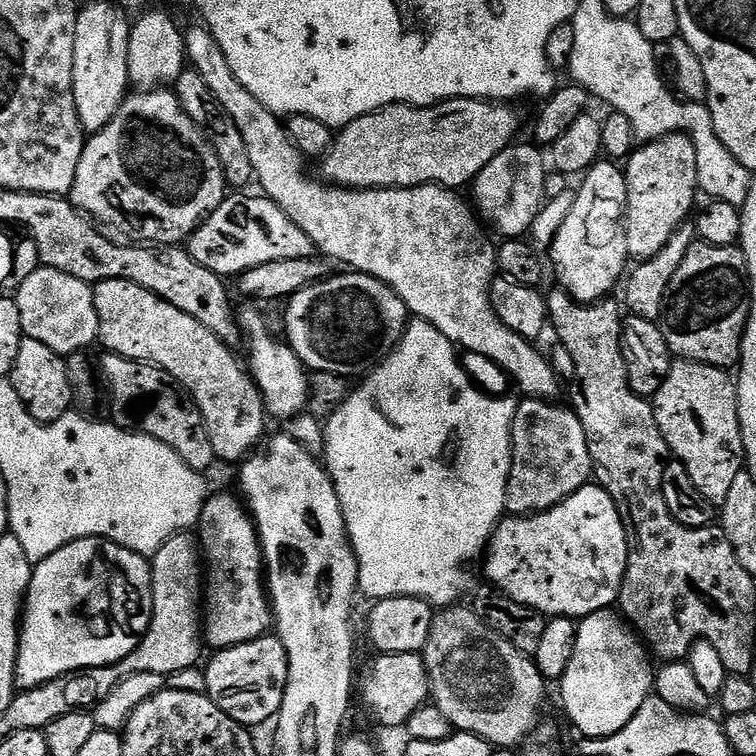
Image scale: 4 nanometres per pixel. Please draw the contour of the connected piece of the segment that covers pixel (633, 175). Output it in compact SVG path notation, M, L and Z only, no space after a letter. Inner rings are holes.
M671 132L669 136L641 143L628 157L624 177L628 191L628 209L624 215L628 255L636 262L649 260L654 258L654 254L658 254L658 250L662 250L662 246L666 246L666 242L670 242L670 238L674 238L674 230L689 223L690 217L697 207L698 158L692 145L692 139L682 132Z

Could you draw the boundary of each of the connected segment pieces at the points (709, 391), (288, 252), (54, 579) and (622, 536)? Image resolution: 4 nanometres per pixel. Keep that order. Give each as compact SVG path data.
M676 362L651 401L658 430L668 443L668 451L686 466L694 486L709 502L723 506L730 485L745 467L744 439L740 429L737 381L727 371L705 364Z
M263 194L229 195L211 212L187 241L187 251L206 270L225 278L239 277L240 273L254 266L266 266L270 262L286 262L286 258L313 258L312 239L279 208L273 200Z
M87 536L54 550L54 554L50 554L33 567L28 595L24 598L24 610L20 625L20 649L16 659L17 689L37 688L46 682L57 680L59 676L70 676L77 672L83 672L85 668L104 668L108 664L116 664L119 660L124 660L140 644L142 637L148 633L151 621L152 566L145 557L139 556L137 552L130 550L126 546L115 544L112 540L103 540L100 536Z
M589 482L544 512L501 519L488 539L483 564L487 583L514 602L530 606L546 618L583 618L611 609L619 601L628 565L628 539L614 498L599 484Z

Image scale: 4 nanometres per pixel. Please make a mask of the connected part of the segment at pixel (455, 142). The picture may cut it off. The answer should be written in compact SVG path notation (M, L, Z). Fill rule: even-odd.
M443 100L427 108L391 104L359 116L339 129L318 167L324 171L323 179L327 183L341 188L417 188L423 184L439 184L442 188L460 190L463 184L464 187L471 185L476 175L517 139L520 116L512 108L515 107L511 103L494 100Z

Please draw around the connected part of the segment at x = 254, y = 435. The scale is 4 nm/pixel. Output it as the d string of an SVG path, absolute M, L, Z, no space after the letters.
M102 280L93 287L92 293L94 310L98 310L98 340L101 345L104 343L103 351L127 360L137 360L139 364L154 364L157 368L169 372L199 408L206 422L210 446L214 446L217 461L243 461L265 439L266 409L264 399L256 388L256 381L246 371L245 365L236 361L237 353L226 347L217 336L210 334L210 330L206 330L202 322L190 318L190 314L182 314L178 306L170 306L170 302L158 298L158 294L150 290L142 290L142 286L134 282Z

